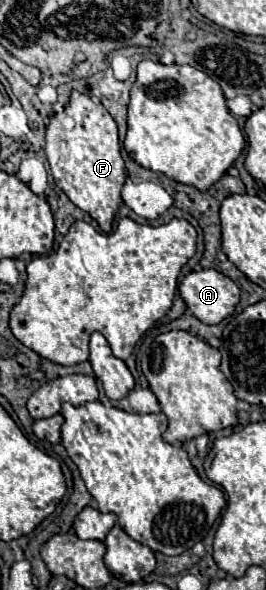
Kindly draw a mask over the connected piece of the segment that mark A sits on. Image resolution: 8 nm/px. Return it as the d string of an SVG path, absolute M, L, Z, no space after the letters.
M215 269L193 271L179 283L179 295L191 313L205 325L217 325L239 303L239 287Z

